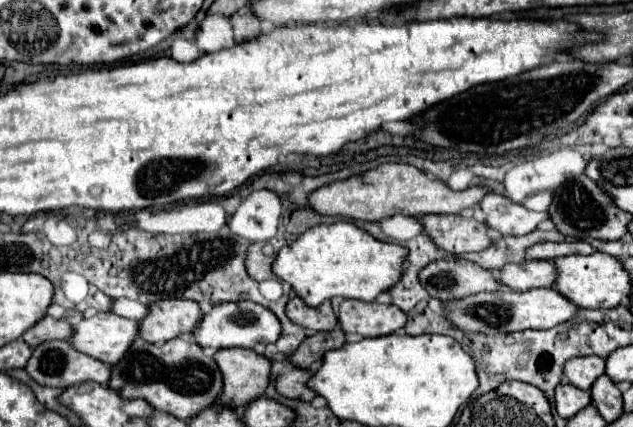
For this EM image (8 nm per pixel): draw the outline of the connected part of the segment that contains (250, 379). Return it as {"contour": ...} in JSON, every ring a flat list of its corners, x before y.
{"contour":[[222,348,214,354,224,386,216,404,242,408,264,394,270,376,270,360,248,348]]}

